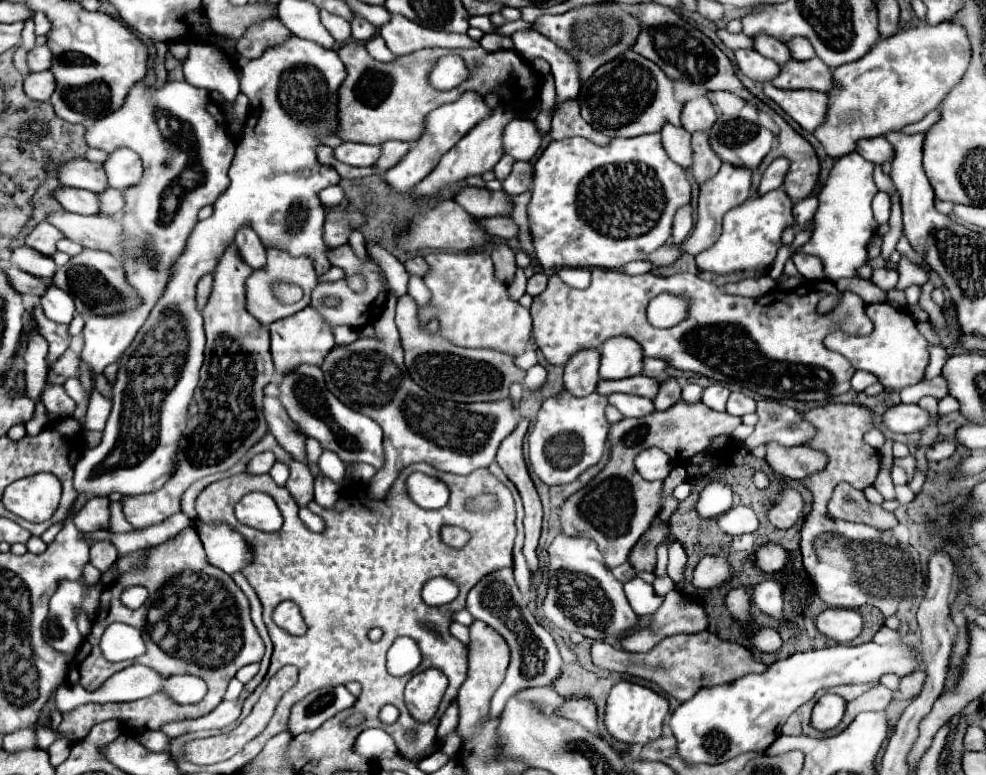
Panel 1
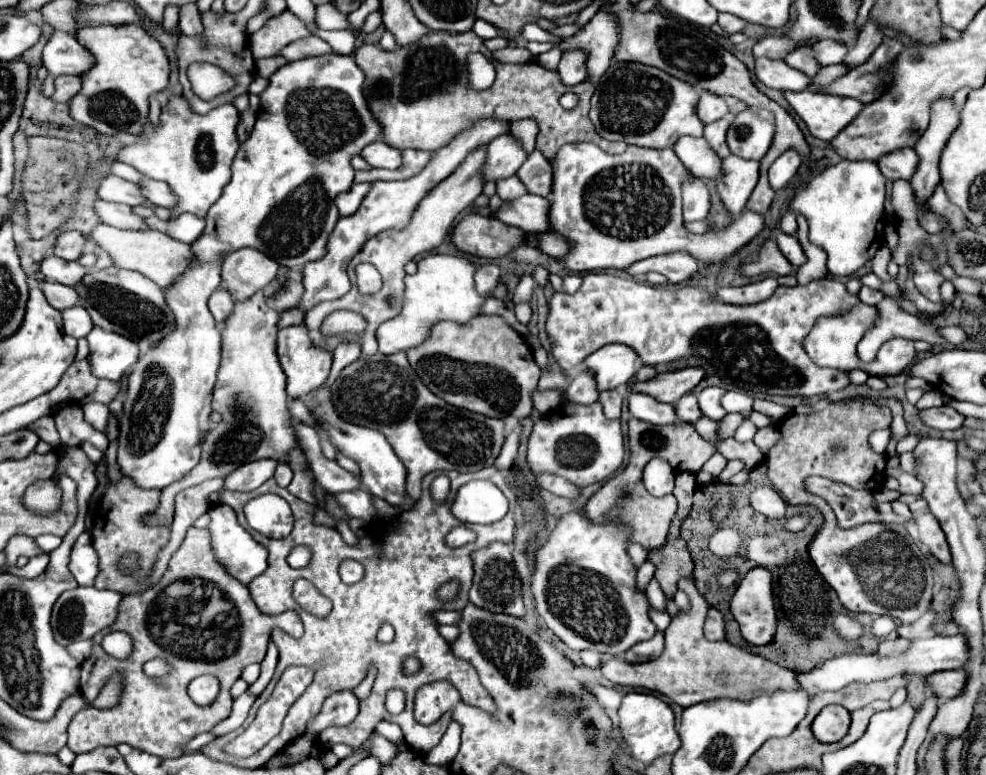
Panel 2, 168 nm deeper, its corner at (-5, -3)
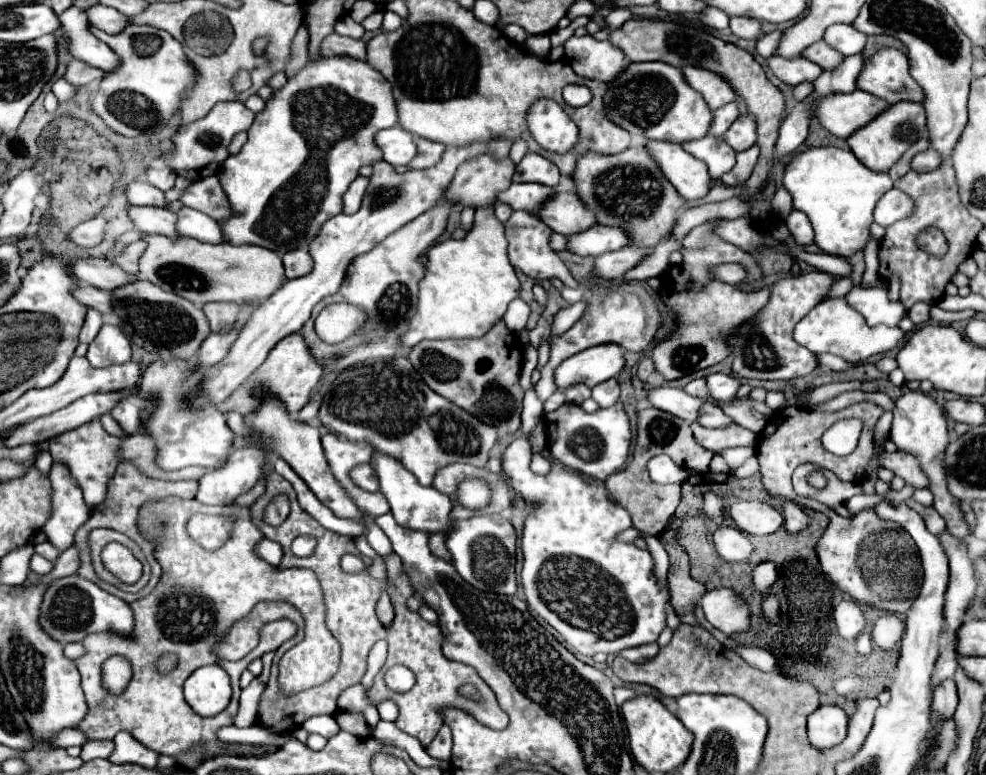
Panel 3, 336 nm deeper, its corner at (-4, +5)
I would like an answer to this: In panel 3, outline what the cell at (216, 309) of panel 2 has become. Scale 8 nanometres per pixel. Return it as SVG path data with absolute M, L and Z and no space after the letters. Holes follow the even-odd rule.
M214 301L214 303L206 303L202 307L202 311L206 313L206 319L210 321L212 331L228 331L232 327L232 323L238 319L240 307L234 303Z

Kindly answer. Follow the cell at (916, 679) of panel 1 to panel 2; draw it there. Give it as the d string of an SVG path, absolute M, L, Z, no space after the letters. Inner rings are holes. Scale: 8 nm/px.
M963 669L955 671L939 671L927 677L927 683L933 687L933 693L939 695L939 699L953 699L963 693L967 683L967 673Z

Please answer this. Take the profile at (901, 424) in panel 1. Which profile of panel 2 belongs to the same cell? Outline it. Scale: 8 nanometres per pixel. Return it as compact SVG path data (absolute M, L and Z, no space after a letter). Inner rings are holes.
M941 405L941 407L933 407L933 409L921 411L921 421L927 427L939 429L939 431L947 431L947 429L959 429L963 425L965 417L961 413L957 413L953 407Z

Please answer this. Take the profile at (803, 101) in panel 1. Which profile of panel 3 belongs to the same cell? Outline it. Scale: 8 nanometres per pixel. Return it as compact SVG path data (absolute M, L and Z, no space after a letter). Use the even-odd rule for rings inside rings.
M856 89L852 93L836 93L822 97L816 103L816 119L832 135L846 139L856 129L872 121L886 107L886 101Z

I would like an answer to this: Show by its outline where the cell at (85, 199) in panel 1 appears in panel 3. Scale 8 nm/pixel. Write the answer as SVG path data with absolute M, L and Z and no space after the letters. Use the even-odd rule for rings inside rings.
M128 205L128 217L134 223L134 229L144 233L160 233L166 237L178 237L176 233L176 213L158 207L136 207Z

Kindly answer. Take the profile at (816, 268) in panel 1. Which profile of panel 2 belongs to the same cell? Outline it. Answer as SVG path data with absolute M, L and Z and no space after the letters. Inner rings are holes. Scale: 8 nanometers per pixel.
M777 233L777 245L779 245L779 251L789 259L793 267L801 267L807 261L797 237L787 235L787 233Z

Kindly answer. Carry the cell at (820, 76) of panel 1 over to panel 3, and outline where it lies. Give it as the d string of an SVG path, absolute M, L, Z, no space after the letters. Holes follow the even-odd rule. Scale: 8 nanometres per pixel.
M896 47L876 51L860 71L856 87L884 101L922 101L922 87L908 73L908 57Z

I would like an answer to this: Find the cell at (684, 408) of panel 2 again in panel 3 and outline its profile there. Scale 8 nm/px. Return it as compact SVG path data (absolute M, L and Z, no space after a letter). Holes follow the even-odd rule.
M702 405L702 413L698 413L698 421L702 427L726 427L732 423L730 417L724 415L724 411L718 405Z

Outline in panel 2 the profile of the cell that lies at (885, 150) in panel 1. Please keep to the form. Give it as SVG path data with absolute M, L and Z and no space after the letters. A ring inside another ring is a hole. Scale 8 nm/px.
M899 149L899 153L891 153L879 161L879 169L887 179L909 179L917 169L919 157L913 149Z

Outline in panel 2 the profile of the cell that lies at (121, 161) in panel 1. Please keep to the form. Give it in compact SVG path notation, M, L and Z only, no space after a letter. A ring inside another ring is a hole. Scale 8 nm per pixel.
M145 177L139 187L143 189L143 195L153 203L153 205L159 205L159 207L167 207L167 209L173 209L177 205L177 197L175 193L169 189L167 183L163 181L155 181L155 179L149 179Z

